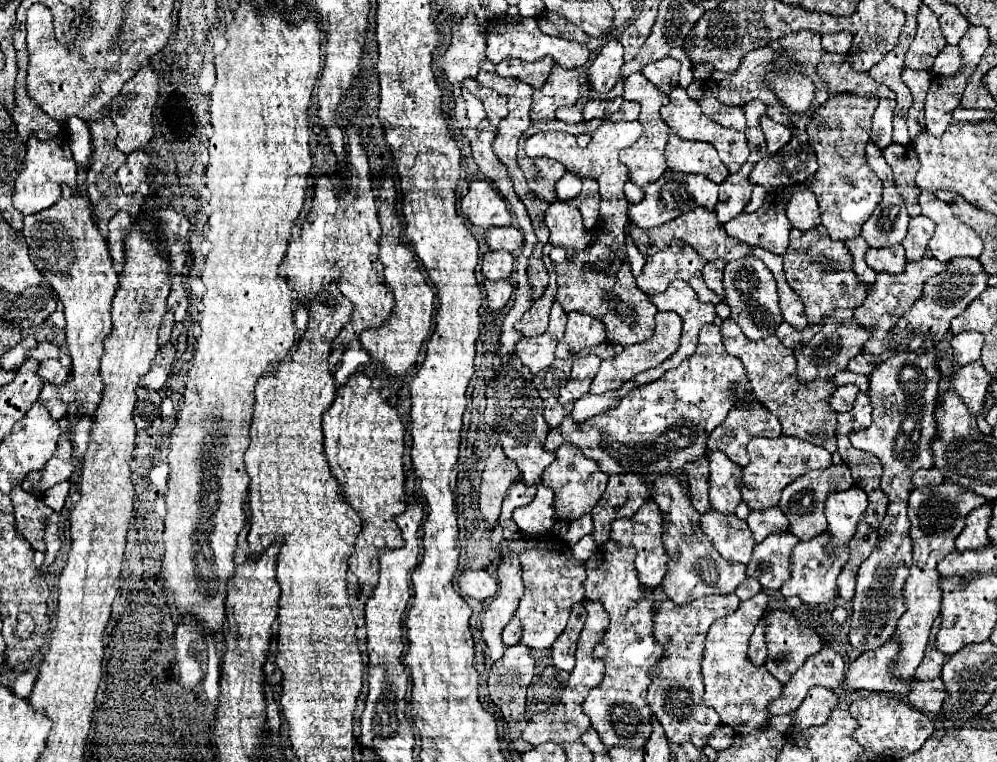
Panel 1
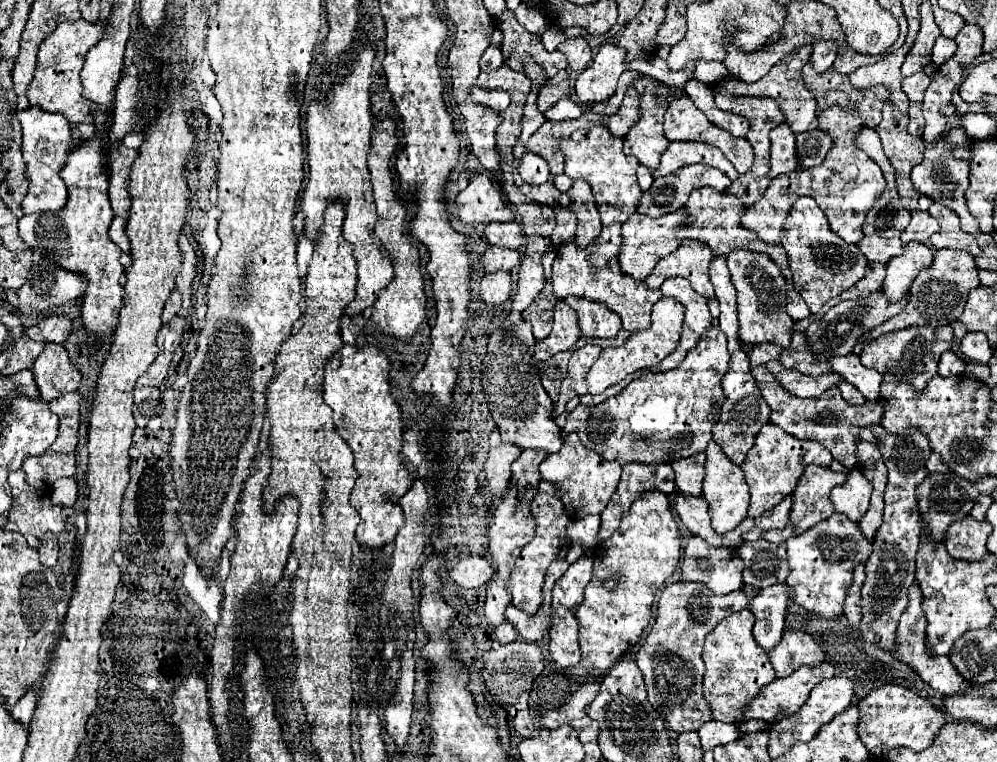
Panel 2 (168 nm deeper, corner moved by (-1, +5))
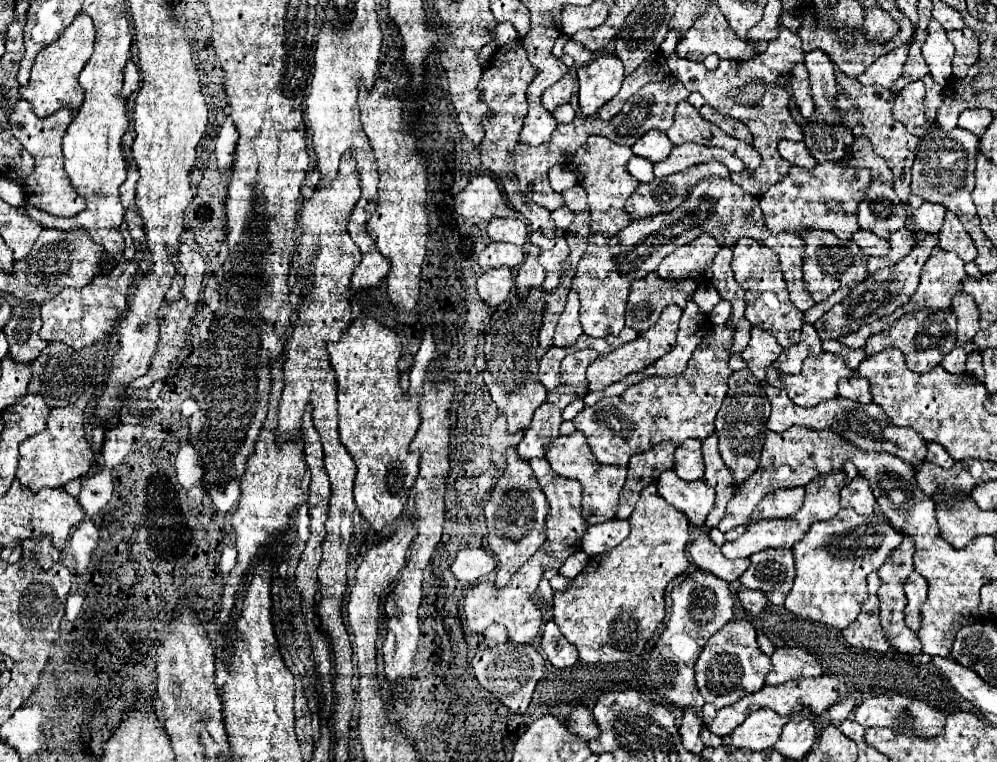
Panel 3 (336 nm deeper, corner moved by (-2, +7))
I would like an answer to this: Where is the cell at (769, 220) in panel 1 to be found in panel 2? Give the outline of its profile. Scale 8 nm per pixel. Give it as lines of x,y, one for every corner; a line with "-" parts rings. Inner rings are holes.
831,106
817,116
817,122
819,122
819,128
827,132
835,142
827,158
823,160
823,164
811,170
795,170
795,172
773,178
765,196
759,202
751,204
741,218
741,224
747,230
757,232
757,236
769,244
781,243
783,222
793,202
799,196
811,196
819,204
823,214
827,216
831,230
837,236
841,236
847,244
859,244
859,240
863,238
861,226
863,226
865,214
885,190
885,178
881,174
881,168
865,152
861,152
855,146
855,136
863,126
859,114
843,110
839,106

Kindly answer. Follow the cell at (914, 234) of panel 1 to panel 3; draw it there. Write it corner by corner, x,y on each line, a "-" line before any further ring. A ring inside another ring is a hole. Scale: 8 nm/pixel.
924,202
920,208
912,212
912,226
914,230
920,230
924,234
936,234
942,228
946,208
940,204

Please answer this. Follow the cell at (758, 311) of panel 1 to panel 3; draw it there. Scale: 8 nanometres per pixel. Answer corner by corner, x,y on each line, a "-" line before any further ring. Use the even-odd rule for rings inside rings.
740,238
738,244
732,248
732,270
736,276
736,282
746,292
746,318
752,326
758,326
762,330
768,330
782,348
788,348
800,340
800,330
804,324
804,314
788,300
786,282
782,278
778,256
758,244
752,238

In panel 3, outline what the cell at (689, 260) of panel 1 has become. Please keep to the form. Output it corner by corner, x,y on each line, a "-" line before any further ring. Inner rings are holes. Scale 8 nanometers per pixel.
710,234
698,236
694,242
676,248
666,256
658,268
664,280
696,280
698,286
710,284
712,258
720,252
720,246

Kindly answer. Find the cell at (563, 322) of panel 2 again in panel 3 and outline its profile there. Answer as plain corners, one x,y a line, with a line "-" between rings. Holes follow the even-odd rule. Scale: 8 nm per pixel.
570,292
566,308
556,324
554,346
572,346
578,340
578,336
582,334
582,326
578,320
578,308
580,308
578,296
576,296
576,292

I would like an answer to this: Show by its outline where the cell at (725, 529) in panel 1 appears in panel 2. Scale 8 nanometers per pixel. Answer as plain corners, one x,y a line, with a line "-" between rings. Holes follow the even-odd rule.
675,492
675,512
679,514
681,522
691,530
691,534
703,538
711,546
723,546
721,534
717,534
711,528
709,512
707,512
707,500
703,496
685,496
681,492

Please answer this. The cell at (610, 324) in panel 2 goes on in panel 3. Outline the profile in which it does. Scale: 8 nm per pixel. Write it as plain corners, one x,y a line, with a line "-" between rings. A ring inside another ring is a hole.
708,178
696,184
688,192
686,200
668,214
656,214
656,216
632,220
614,238
604,238
600,232
590,234
588,248
580,258
576,276
572,278
572,290
580,298
580,322
582,322
584,334
602,336
602,338
610,334
614,336
620,334
620,330
624,328
624,308
626,308
626,298
628,298
632,280
646,278
650,272
656,272
660,262
668,254
696,240
700,234
710,234
716,238
720,246
728,246
728,248
732,248
742,236
754,238
754,240
768,240
760,244
772,248
780,256
780,266
784,272
784,280
788,284
792,304
800,312
806,312
808,308
814,306
802,280
804,242
800,240
800,236
792,232
782,232
782,234
768,232
768,228
764,228
764,216
760,212
756,196
750,196
748,192
732,184
732,180

